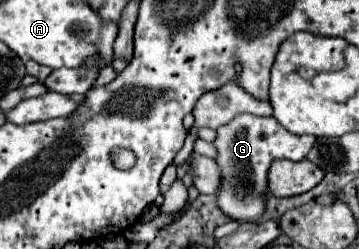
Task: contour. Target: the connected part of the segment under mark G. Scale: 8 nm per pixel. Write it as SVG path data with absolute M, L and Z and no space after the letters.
M241 113L233 117L227 125L217 129L217 137L213 141L217 149L217 165L221 169L221 187L217 191L217 207L231 219L237 221L259 221L265 213L265 191L267 189L247 189L249 181L265 181L267 171L275 159L301 161L311 151L315 137L293 135L283 129L275 117L257 117L251 113Z

